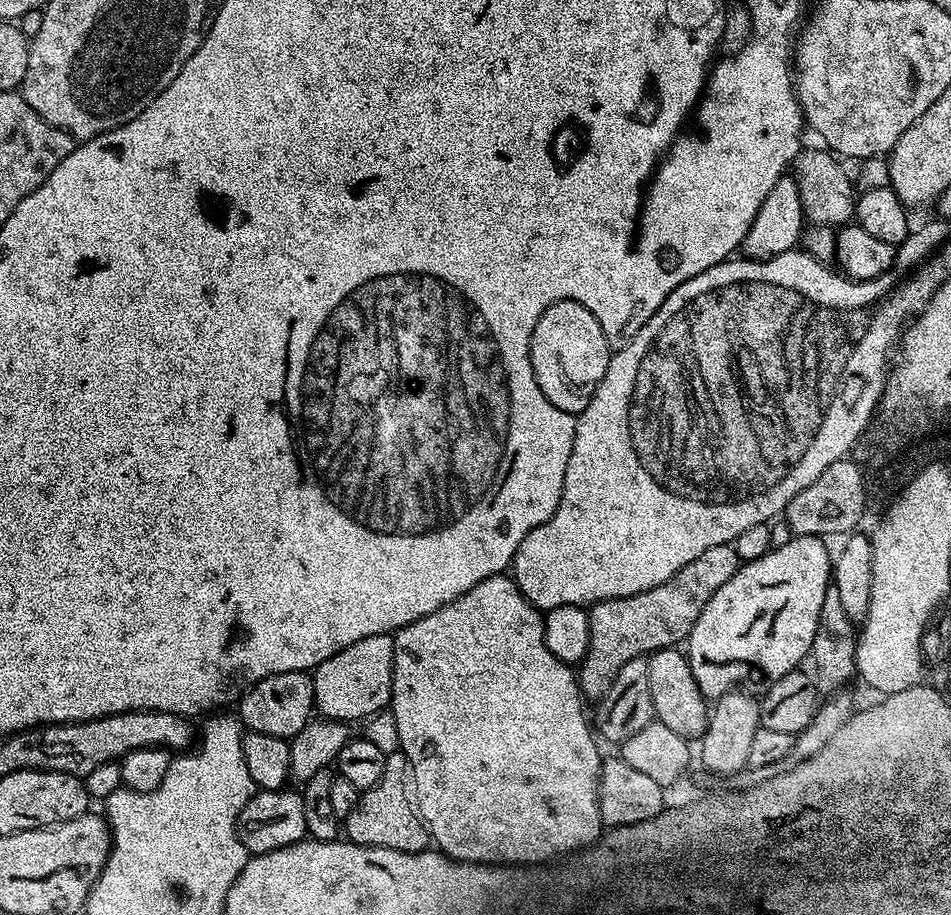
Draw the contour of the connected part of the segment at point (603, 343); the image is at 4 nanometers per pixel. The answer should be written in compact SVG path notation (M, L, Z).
M572 299L552 303L542 312L531 332L531 369L546 400L558 409L579 415L609 368L612 346L601 323L586 306Z

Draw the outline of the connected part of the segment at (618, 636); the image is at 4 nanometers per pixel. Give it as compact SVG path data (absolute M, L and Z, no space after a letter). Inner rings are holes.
M732 544L710 546L694 562L682 566L669 580L634 594L597 600L587 609L589 644L578 663L580 690L585 697L604 696L622 666L634 656L644 656L657 648L670 648L687 641L694 622L706 602L739 570L742 561Z

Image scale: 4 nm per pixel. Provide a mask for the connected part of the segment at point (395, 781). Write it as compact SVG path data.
M397 750L395 752L387 753L388 761L386 762L386 766L382 770L382 776L378 778L378 782L374 782L374 786L370 786L369 788L363 789L360 793L360 797L358 798L358 802L354 806L354 810L350 810L350 814L346 817L343 817L342 820L342 828L346 831L347 839L351 840L354 844L365 844L366 846L382 846L383 848L394 848L398 850L402 850L403 852L416 852L416 851L423 851L427 849L430 844L430 837L428 835L428 829L424 827L423 820L420 819L419 812L416 811L413 801L410 799L409 793L408 796L404 793L404 784L406 788L406 781L409 779L410 776L410 769L408 766L408 760L404 757L403 752Z

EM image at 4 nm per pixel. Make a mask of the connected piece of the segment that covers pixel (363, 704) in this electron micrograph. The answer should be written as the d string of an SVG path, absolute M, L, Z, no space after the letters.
M371 636L346 646L314 670L312 699L321 717L341 722L363 721L387 709L392 698L392 636Z

